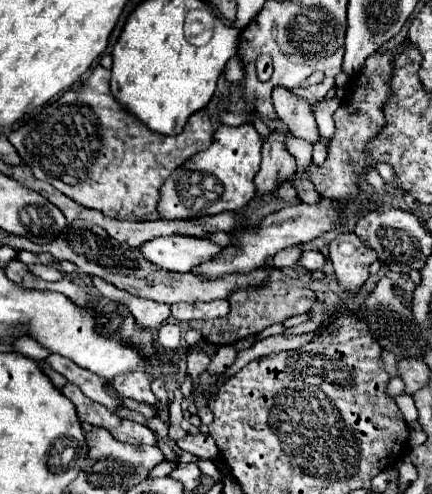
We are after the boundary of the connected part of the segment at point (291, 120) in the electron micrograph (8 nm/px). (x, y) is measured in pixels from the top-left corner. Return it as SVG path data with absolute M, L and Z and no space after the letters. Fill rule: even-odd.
M274 87L272 103L274 103L276 115L286 123L288 131L294 137L302 137L310 143L318 141L314 111L304 97L298 97L294 91L288 91L286 87Z

